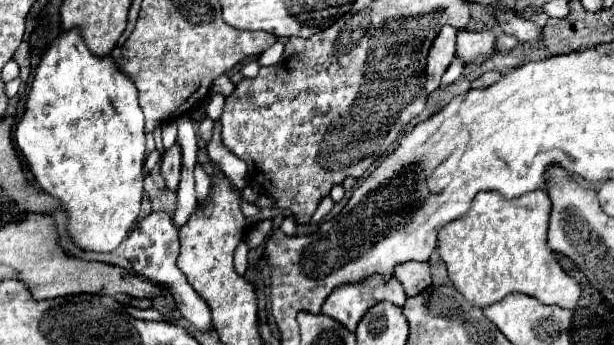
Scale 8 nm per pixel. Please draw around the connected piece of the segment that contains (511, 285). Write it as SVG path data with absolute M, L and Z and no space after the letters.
M544 190L506 200L498 192L480 192L470 212L438 234L438 252L448 268L454 288L476 308L500 302L508 294L522 292L544 304L572 310L580 298L580 284L570 278L546 246L550 198Z

